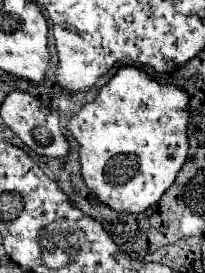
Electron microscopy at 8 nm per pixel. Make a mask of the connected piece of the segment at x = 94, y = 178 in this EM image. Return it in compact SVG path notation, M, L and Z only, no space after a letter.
M121 67L111 81L101 87L97 99L85 105L67 125L69 133L79 143L79 165L87 189L113 211L141 213L155 205L161 195L173 185L179 169L187 159L187 111L189 95L175 85L161 85L147 77L137 67Z

